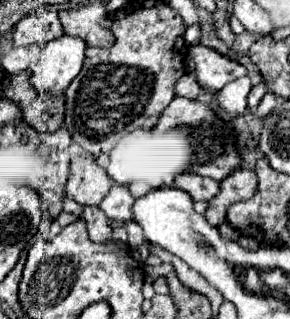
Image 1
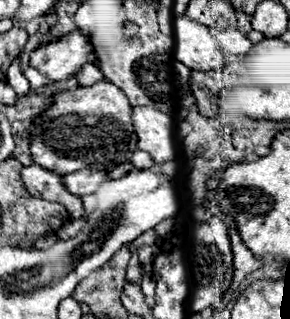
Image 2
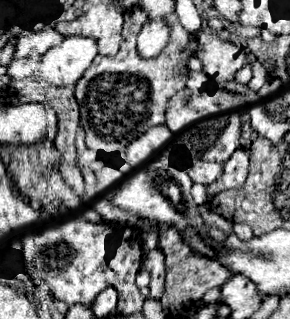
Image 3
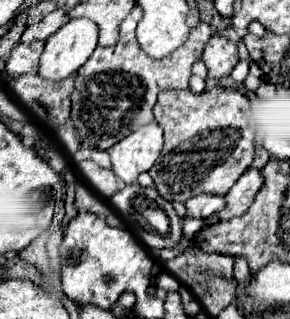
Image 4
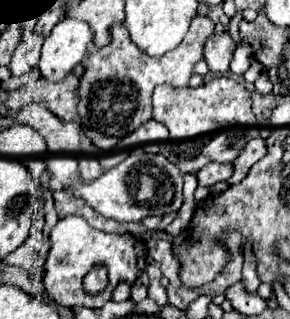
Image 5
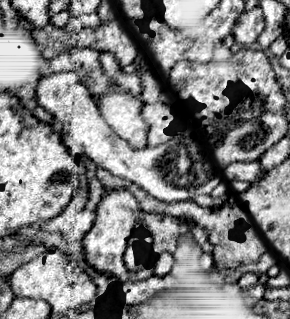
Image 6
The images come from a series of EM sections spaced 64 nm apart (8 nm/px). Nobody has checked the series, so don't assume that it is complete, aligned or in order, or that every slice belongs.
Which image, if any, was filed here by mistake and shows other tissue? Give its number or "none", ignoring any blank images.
none

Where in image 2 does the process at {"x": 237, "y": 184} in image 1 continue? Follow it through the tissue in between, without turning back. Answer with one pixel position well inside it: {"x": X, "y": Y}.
{"x": 43, "y": 184}

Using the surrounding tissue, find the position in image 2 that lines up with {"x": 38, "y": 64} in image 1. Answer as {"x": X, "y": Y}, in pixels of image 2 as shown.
{"x": 218, "y": 52}

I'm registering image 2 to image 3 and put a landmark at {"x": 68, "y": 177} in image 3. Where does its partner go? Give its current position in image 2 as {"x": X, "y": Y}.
{"x": 202, "y": 139}

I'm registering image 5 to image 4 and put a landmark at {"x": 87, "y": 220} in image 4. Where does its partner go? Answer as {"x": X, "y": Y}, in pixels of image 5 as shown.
{"x": 67, "y": 224}

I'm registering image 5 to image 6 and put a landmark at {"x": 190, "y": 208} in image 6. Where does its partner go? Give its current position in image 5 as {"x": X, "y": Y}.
{"x": 149, "y": 228}

